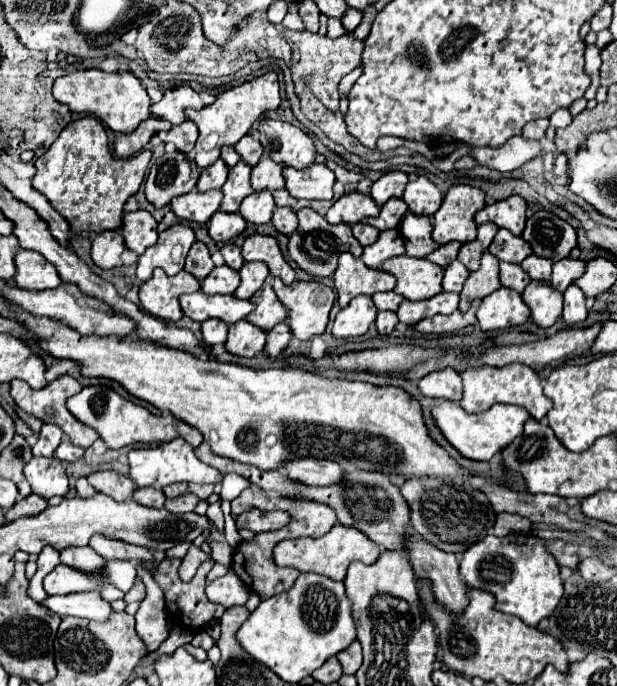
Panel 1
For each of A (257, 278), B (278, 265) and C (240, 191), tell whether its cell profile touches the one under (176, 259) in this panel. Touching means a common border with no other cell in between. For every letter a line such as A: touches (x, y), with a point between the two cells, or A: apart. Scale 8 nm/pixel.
A: apart
B: apart
C: apart

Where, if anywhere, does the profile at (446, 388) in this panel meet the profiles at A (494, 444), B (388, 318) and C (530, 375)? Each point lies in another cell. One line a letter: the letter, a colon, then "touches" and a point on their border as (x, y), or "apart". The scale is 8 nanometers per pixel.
A: touches (449, 400)
B: apart
C: touches (462, 387)

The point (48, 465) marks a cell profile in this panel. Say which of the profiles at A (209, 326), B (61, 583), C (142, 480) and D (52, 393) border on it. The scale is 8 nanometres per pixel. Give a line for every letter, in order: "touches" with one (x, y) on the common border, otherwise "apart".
A: apart
B: apart
C: apart
D: apart

